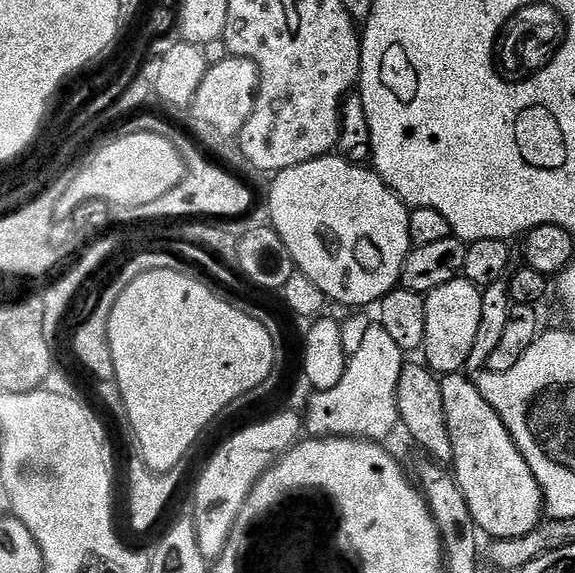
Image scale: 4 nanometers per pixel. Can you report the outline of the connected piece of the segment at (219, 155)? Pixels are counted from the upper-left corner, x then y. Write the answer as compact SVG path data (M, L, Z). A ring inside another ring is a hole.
M229 56L222 60L222 64L208 67L206 76L202 76L202 84L198 84L198 92L194 92L190 103L192 118L196 121L195 141L197 138L205 146L201 147L215 161L223 164L237 176L247 175L250 170L238 143L246 120L250 120L250 112L256 103L256 90L259 86L260 73L256 65L245 58Z

